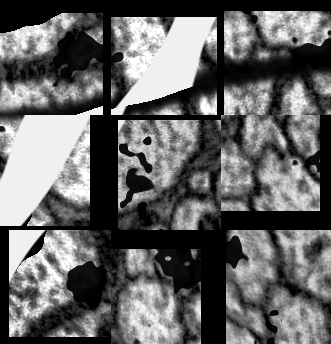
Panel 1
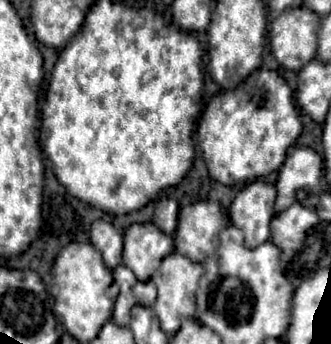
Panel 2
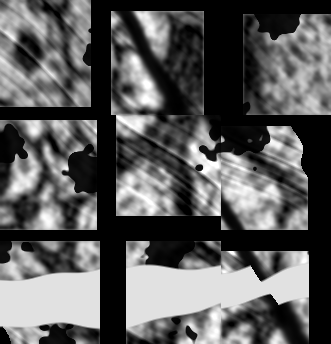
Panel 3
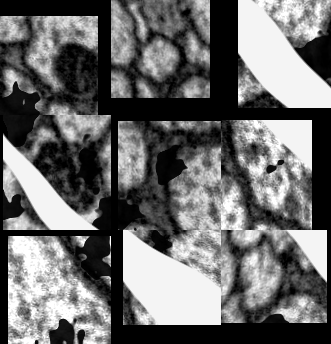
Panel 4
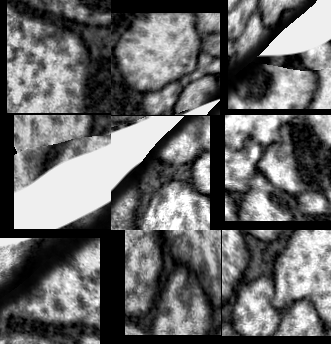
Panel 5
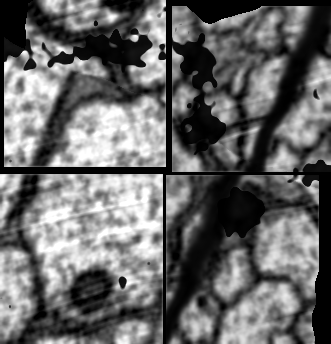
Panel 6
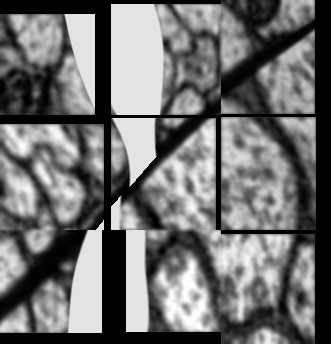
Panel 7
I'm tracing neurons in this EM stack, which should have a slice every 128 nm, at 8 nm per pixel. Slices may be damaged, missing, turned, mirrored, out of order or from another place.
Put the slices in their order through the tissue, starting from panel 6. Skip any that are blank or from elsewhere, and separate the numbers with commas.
6, 4, 7, 2, 5, 3, 1

